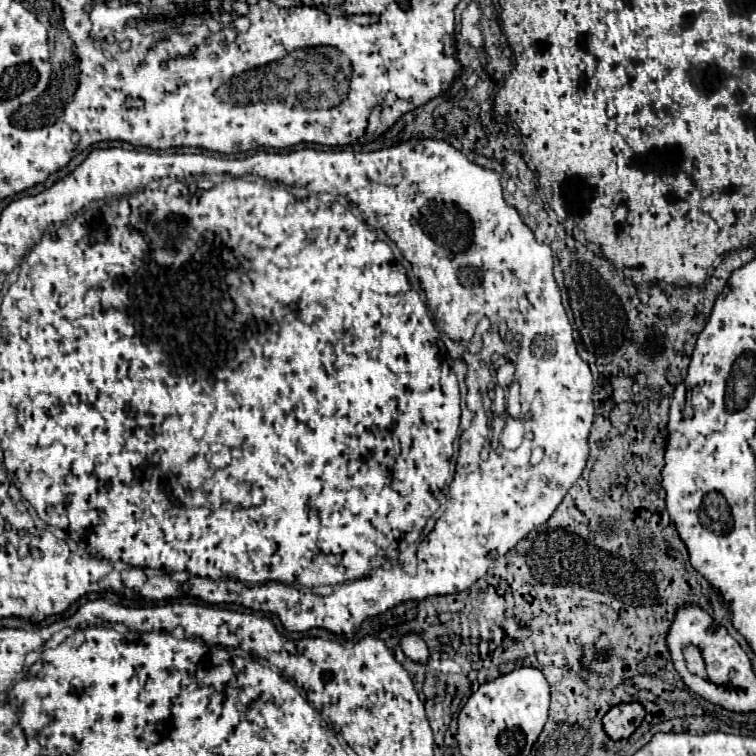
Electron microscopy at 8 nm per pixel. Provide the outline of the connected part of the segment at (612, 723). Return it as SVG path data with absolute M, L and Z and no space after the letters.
M638 702L630 704L620 704L614 706L606 716L604 716L604 732L612 740L624 740L632 736L632 732L642 724L644 720L644 708Z

